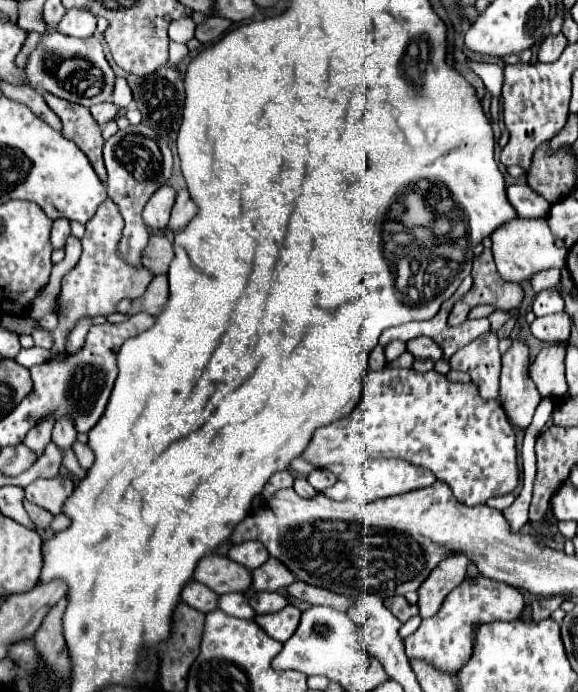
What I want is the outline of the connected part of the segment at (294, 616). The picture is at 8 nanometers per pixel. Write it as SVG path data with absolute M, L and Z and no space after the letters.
M287 605L277 613L257 615L255 621L265 629L265 633L269 633L269 637L285 643L295 633L299 625L299 617L301 617L301 611L295 605Z

